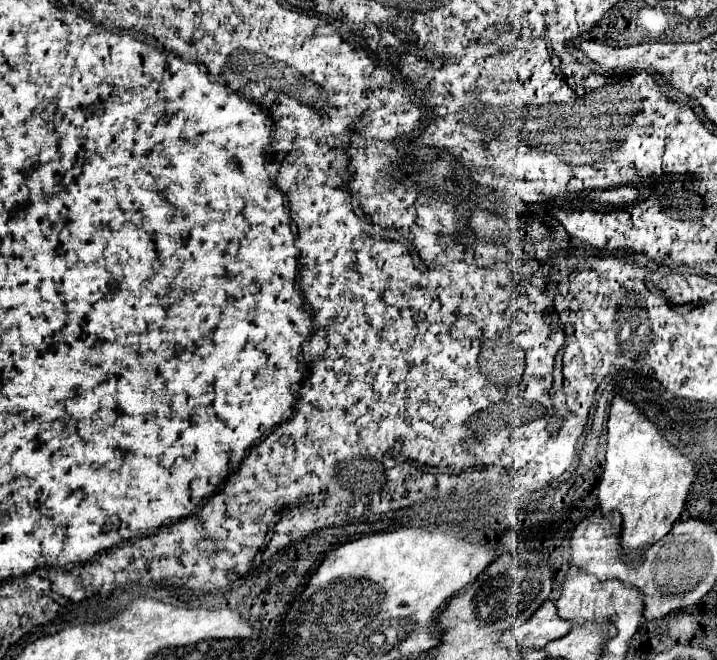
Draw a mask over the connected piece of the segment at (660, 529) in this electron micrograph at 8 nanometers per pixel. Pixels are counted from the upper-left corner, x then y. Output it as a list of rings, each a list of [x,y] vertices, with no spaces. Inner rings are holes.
[[[614,396],[612,408],[608,414],[608,450],[606,450],[606,464],[602,472],[602,480],[598,484],[598,506],[602,512],[618,510],[624,518],[622,524],[622,548],[630,550],[632,560],[642,558],[642,550],[650,544],[664,538],[672,524],[680,518],[686,496],[690,492],[690,486],[696,482],[696,462],[688,460],[684,454],[680,454],[666,438],[662,428],[658,428],[646,414],[640,412],[640,408],[626,400],[624,396]]]

